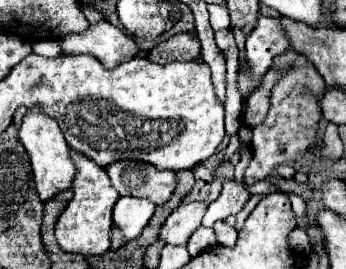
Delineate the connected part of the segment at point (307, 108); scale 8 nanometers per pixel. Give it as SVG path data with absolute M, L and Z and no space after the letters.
M289 49L283 55L275 57L271 71L281 73L277 85L271 89L271 109L267 119L253 129L251 149L253 159L243 173L245 185L253 185L273 173L273 169L287 161L297 161L303 157L309 145L317 143L317 121L321 119L321 107L317 99L325 91L323 77L315 71L315 65L307 61L307 57Z

